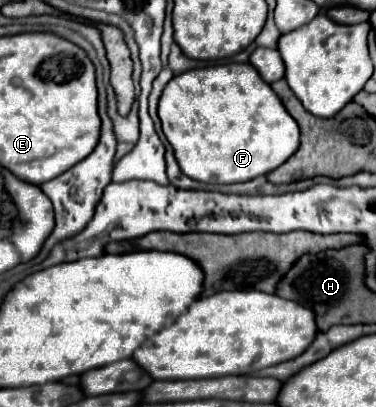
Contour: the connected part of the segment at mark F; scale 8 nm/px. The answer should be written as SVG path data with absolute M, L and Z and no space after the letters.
M217 64L173 76L159 98L163 132L185 176L233 184L265 176L299 148L299 126L251 64Z

